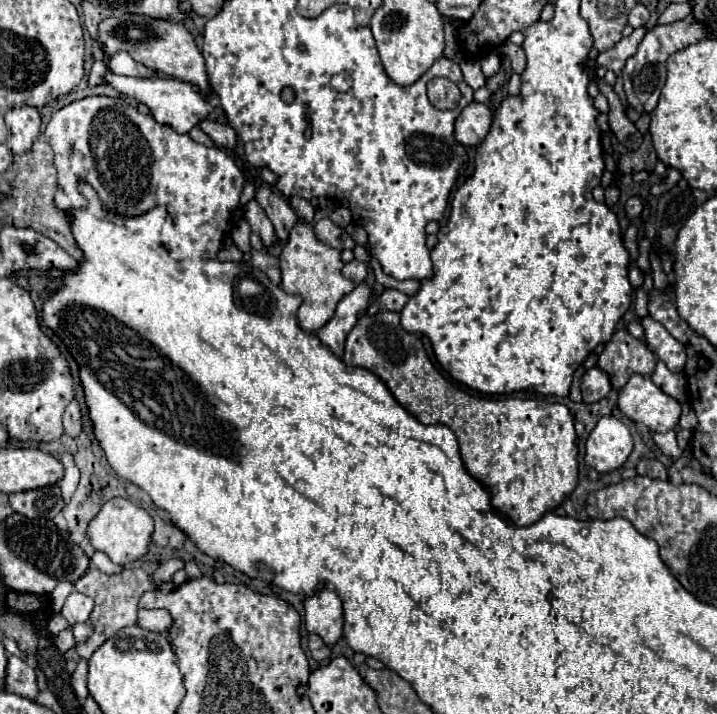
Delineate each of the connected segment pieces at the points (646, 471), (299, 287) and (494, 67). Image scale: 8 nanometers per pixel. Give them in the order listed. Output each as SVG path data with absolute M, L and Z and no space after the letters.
M640 460L640 464L636 466L640 476L648 476L648 478L660 478L666 480L666 466L660 460Z
M298 222L292 228L290 238L280 256L280 266L282 266L282 290L286 294L300 294L304 298L298 310L298 324L306 332L318 332L334 316L336 304L342 300L342 296L354 290L354 284L342 276L344 262L340 260L340 252L322 244L314 236L312 224Z
M490 54L482 60L482 72L486 78L494 76L500 70L500 54Z

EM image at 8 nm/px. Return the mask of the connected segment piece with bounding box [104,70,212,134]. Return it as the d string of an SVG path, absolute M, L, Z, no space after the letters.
M106 70L104 82L110 84L120 94L130 96L130 98L146 104L150 108L150 112L154 114L156 122L168 124L180 134L190 132L192 126L196 126L200 120L204 120L206 114L212 110L210 102L200 96L196 86L180 82L180 80L174 80L174 78L164 78L164 76L162 78L160 76L154 76L154 78L130 78L130 76L118 76L118 74Z

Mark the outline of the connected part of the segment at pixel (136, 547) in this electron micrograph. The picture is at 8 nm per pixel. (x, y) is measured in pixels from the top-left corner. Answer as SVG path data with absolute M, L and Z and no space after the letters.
M112 498L112 500L108 500L102 506L102 510L92 518L92 522L88 526L88 536L92 540L92 546L96 550L108 554L108 558L112 562L120 564L120 566L130 564L130 562L142 558L148 552L152 532L154 532L152 516L144 508L132 504L126 498Z

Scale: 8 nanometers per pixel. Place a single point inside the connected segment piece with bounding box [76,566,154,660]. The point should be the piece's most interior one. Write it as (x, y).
(116, 595)

